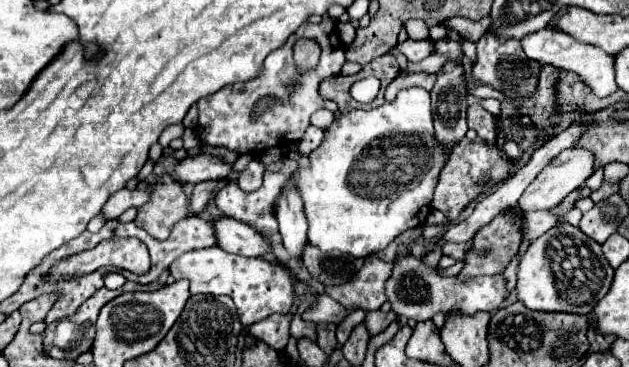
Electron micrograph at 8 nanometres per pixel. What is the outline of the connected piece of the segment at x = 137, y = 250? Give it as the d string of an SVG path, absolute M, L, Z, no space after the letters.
M134 237L102 241L98 247L90 251L57 262L52 268L50 279L54 281L62 273L92 273L102 267L116 267L116 269L126 269L142 275L150 269L148 251Z

